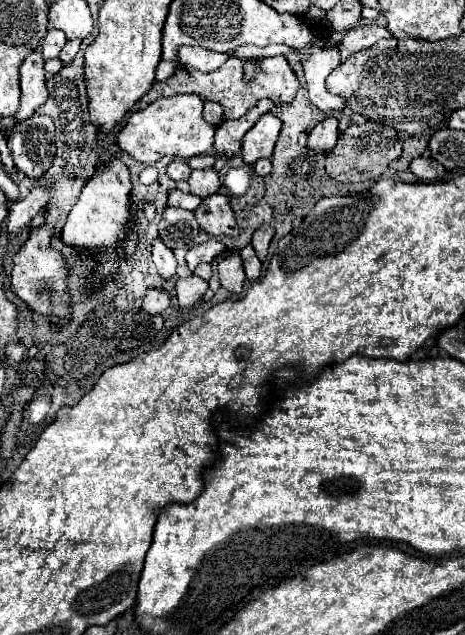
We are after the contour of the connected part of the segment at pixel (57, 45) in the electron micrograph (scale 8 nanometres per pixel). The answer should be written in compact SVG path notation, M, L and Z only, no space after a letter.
M50 29L48 35L44 37L44 43L42 43L42 55L44 55L44 59L46 61L48 59L56 59L60 55L64 43L66 43L66 35L62 31L58 31L58 29Z

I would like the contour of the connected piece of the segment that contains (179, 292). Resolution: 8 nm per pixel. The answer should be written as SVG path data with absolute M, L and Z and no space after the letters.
M194 273L186 279L178 279L176 283L176 297L178 297L180 307L192 307L194 303L202 299L206 291L208 291L208 283Z

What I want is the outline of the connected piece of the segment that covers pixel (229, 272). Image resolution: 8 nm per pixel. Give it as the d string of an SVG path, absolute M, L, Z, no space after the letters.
M236 251L218 261L218 275L220 275L220 283L224 289L228 289L234 295L242 293L246 277L244 277L244 269L242 269L242 259Z

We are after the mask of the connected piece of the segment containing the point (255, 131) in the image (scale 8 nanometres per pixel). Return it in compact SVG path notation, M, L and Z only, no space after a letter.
M272 113L258 119L258 123L242 139L242 159L246 165L252 165L262 157L272 157L280 127L282 121Z

